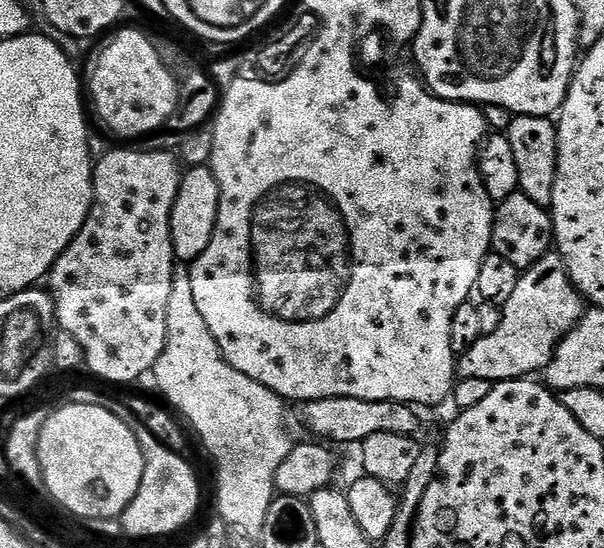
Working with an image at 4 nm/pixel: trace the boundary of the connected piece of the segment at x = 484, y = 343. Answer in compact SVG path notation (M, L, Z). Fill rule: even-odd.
M548 252L534 266L523 269L514 294L502 305L502 322L489 336L480 336L470 350L459 353L456 375L459 379L486 378L493 382L523 380L543 373L556 348L586 311L580 291L574 287L559 252Z

